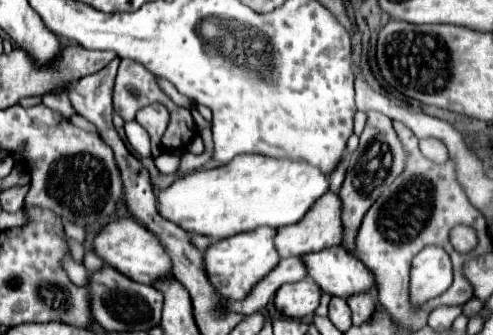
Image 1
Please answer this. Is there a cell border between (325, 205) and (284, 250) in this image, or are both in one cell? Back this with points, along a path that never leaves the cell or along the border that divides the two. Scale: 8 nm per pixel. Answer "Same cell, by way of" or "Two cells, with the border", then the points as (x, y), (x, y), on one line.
Same cell, by way of (302, 226)

